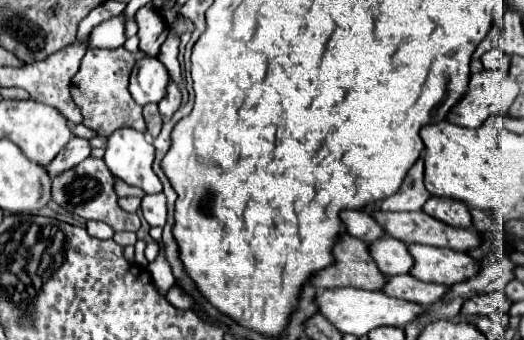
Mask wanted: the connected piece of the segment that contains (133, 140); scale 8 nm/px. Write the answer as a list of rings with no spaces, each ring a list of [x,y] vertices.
[[[123,127],[117,129],[107,143],[105,163],[121,181],[141,187],[145,193],[161,193],[163,185],[153,171],[155,147],[141,131]]]

